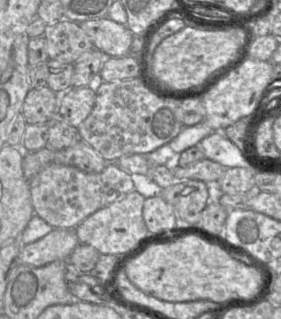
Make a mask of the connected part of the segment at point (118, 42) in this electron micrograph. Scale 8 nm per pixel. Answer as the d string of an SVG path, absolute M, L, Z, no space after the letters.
M103 17L79 23L89 36L95 49L106 57L123 57L129 54L133 34L126 25Z

